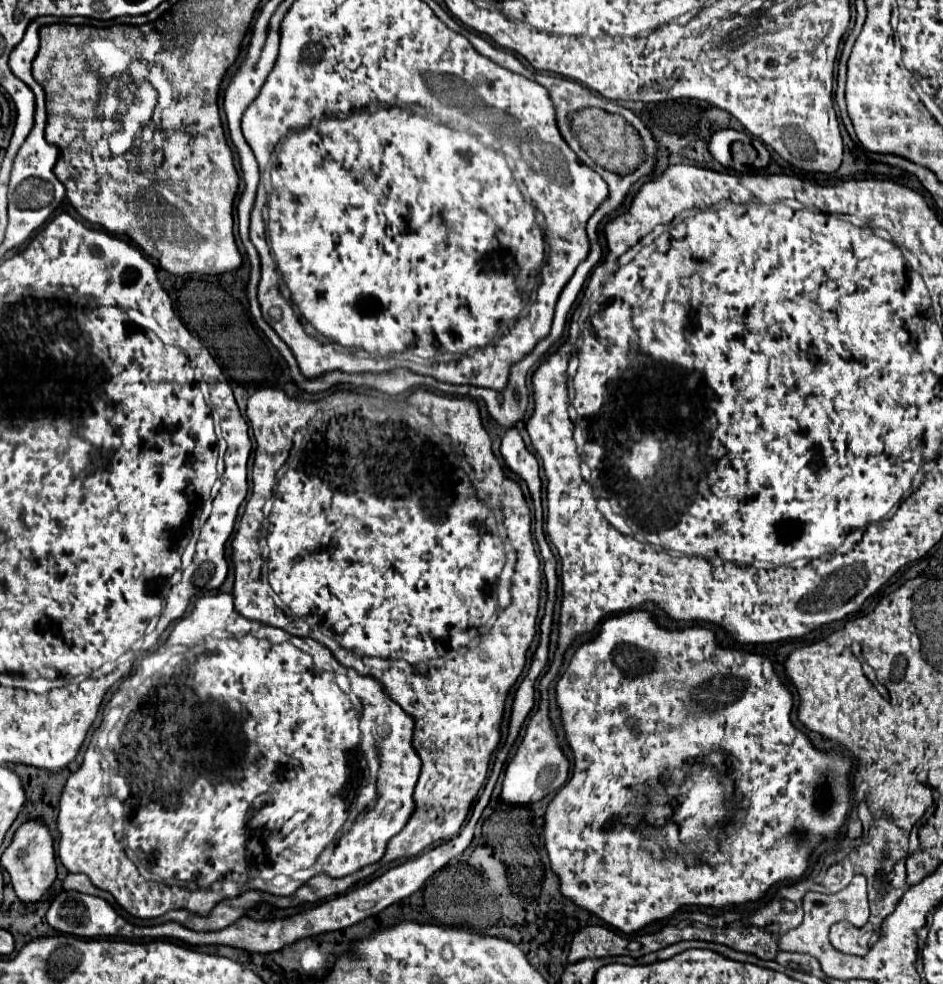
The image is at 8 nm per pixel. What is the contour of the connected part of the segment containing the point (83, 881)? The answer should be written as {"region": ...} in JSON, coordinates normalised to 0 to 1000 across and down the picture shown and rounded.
{"region":[[[74,887],[70,893],[68,893],[68,903],[74,903],[74,905],[83,905],[83,908],[93,908],[98,910],[98,897],[93,891],[89,891],[87,887],[78,889]]]}

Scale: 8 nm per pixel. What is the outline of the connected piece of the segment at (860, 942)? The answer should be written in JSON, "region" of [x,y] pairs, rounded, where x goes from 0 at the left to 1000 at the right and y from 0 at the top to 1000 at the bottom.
{"region":[[[925,922],[925,932],[914,944],[908,944],[897,936],[884,938],[880,942],[880,960],[897,971],[916,971],[925,962],[925,958],[931,956],[935,936],[937,932],[929,932],[929,926]]]}

